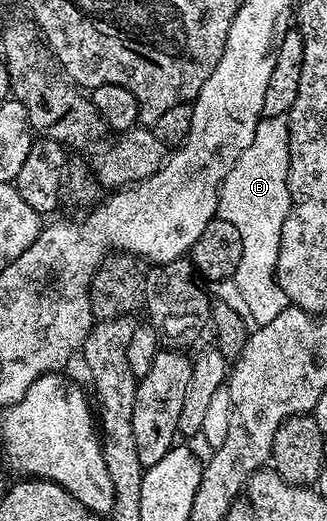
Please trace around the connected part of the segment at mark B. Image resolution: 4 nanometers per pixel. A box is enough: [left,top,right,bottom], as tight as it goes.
[217,117,290,321]

